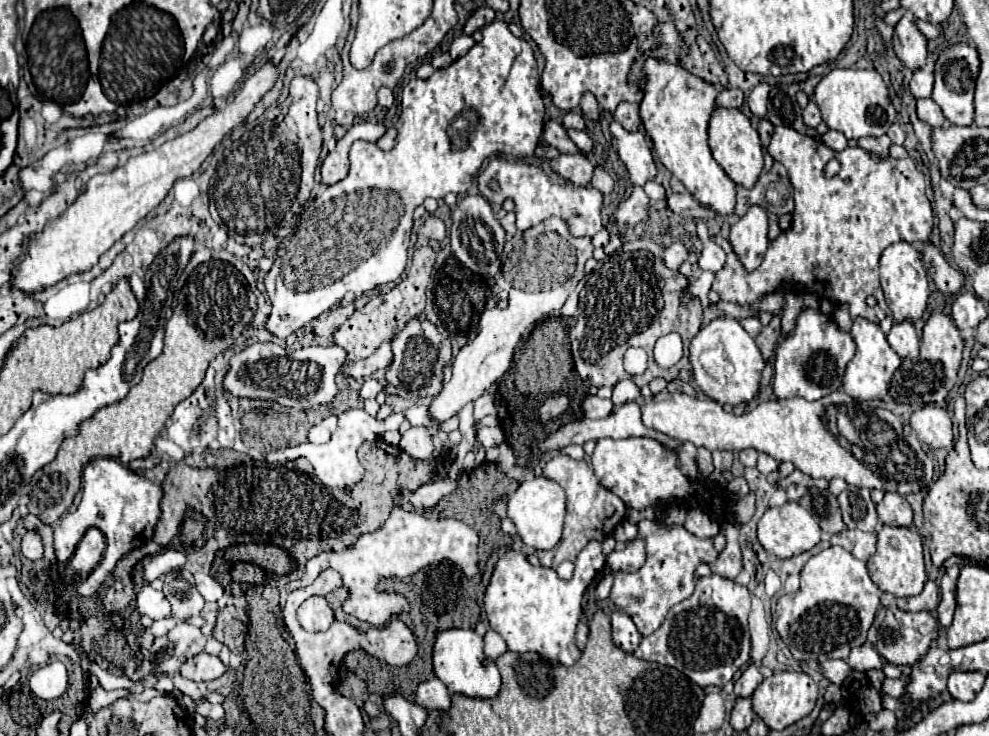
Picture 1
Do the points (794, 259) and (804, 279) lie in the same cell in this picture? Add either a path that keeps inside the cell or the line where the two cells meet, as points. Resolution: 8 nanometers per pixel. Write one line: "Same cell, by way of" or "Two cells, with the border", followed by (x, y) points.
Same cell, by way of (798, 269)

